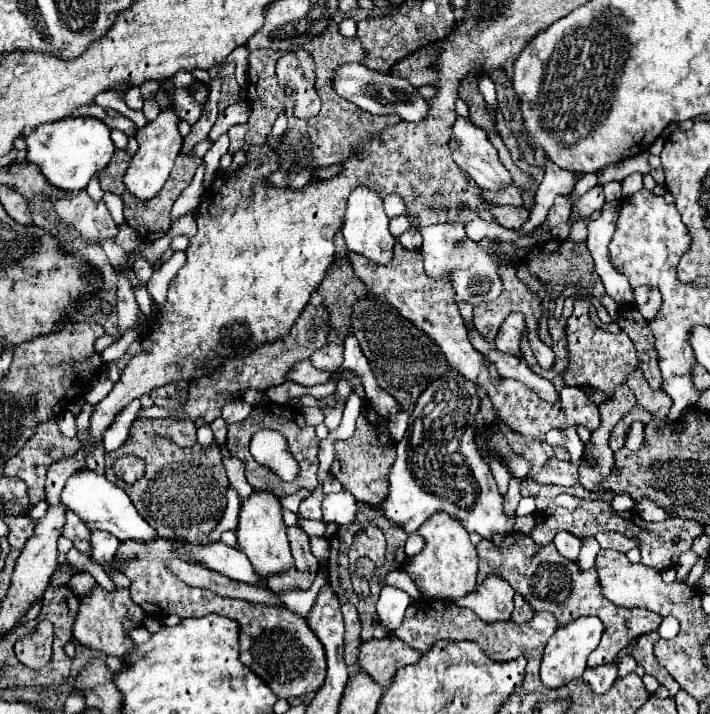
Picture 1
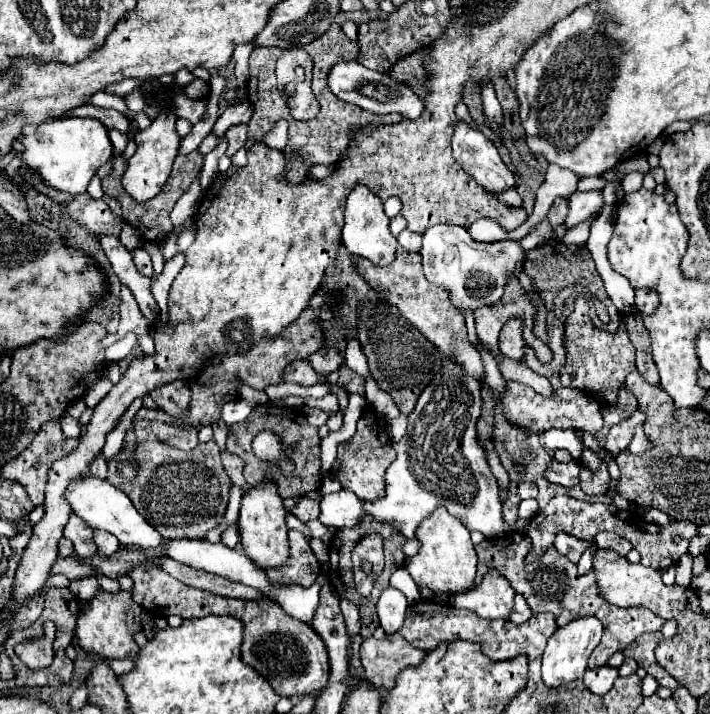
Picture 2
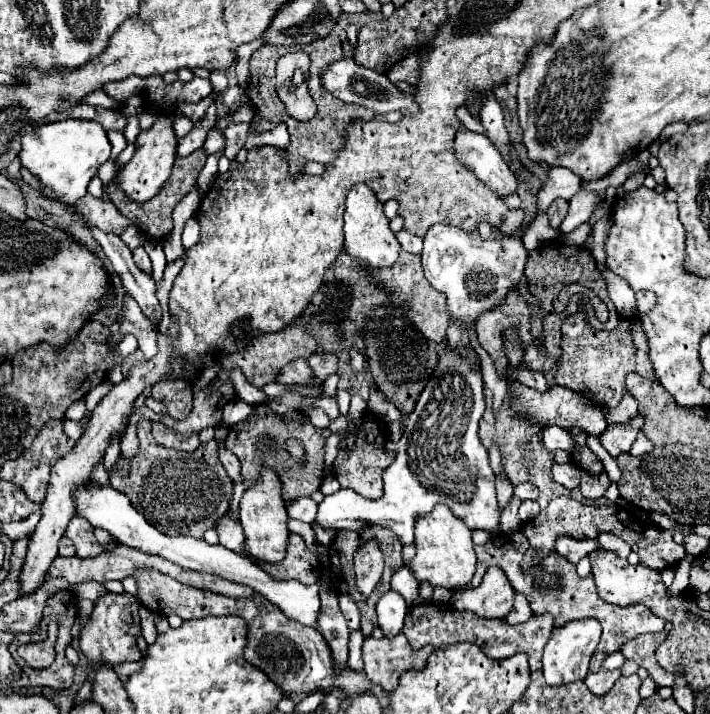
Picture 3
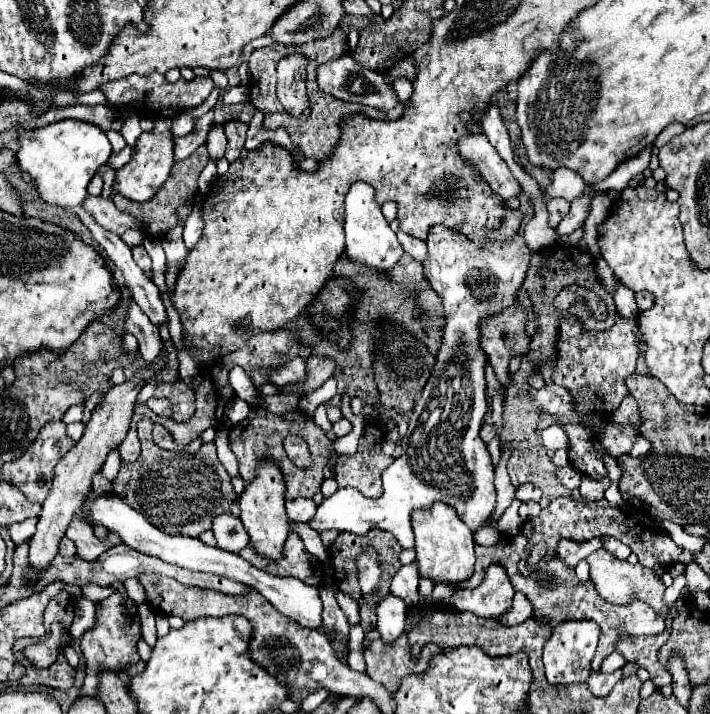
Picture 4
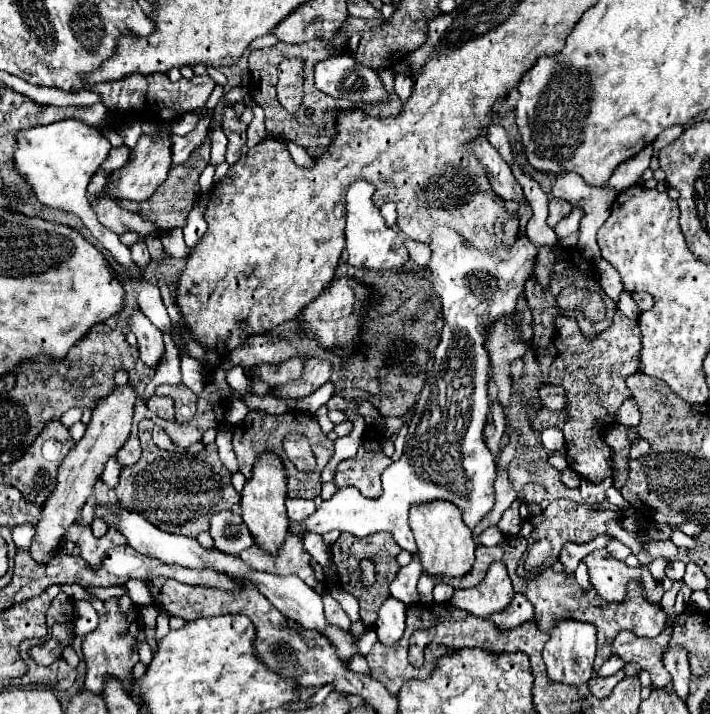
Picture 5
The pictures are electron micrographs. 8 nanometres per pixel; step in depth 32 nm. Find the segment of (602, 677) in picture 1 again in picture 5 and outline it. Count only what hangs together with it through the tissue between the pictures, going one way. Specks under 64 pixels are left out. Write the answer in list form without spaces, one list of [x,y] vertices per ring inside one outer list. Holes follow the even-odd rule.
[[[618,670],[614,676],[608,676],[608,678],[592,678],[588,682],[588,688],[592,692],[594,698],[608,698],[610,692],[614,690],[614,686],[624,678],[624,670]]]

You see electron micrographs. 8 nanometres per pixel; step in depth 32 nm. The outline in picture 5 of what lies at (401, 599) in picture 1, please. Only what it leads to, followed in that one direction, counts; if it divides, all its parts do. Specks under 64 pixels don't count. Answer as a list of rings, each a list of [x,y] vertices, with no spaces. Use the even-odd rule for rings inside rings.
[[[390,596],[378,610],[378,620],[374,626],[380,644],[394,646],[404,634],[404,620],[406,620],[406,606]]]

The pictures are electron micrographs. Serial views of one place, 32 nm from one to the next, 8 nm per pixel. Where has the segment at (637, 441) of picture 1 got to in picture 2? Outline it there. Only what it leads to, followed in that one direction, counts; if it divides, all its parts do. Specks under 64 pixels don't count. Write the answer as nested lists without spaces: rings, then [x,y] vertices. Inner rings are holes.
[[[638,426],[638,428],[636,428],[636,434],[634,434],[634,440],[632,440],[632,444],[630,444],[628,450],[630,450],[632,454],[642,454],[646,448],[648,448],[648,438],[644,436],[642,426]]]

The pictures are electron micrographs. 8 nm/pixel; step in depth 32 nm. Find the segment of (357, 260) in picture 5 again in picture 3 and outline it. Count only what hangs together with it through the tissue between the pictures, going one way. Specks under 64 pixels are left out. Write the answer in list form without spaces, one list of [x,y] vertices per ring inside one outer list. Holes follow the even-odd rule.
[[[354,184],[346,196],[344,212],[344,248],[352,258],[364,260],[372,268],[386,268],[398,260],[398,240],[388,228],[388,218],[382,212],[382,204],[374,198],[374,192],[366,184]]]

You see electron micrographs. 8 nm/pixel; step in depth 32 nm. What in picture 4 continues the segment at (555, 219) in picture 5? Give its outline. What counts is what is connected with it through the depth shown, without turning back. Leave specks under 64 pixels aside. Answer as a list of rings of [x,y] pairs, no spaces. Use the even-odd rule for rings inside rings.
[[[552,198],[552,200],[548,202],[548,212],[550,212],[548,224],[550,224],[552,228],[556,228],[558,222],[568,214],[568,210],[570,210],[570,202],[566,202],[564,198]]]

